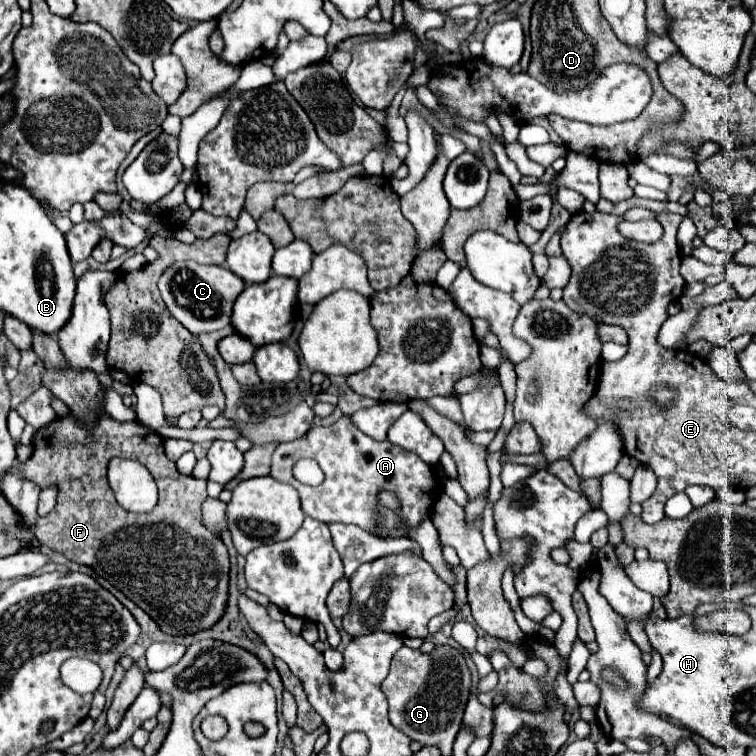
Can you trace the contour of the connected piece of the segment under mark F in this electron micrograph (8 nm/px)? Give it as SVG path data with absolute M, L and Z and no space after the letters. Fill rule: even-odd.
M69 413L67 417L55 419L51 425L35 433L33 455L21 469L23 475L35 481L41 489L49 485L59 487L55 509L47 517L37 519L33 529L41 545L67 555L71 561L93 567L99 577L111 581L145 613L149 613L165 633L187 635L217 623L227 601L229 555L221 537L209 531L201 519L201 505L207 499L207 481L179 473L177 465L167 459L163 439L157 433L141 423L119 423L109 415L103 415L91 433L83 429L73 413ZM111 457L135 459L151 471L159 487L159 503L149 513L131 513L117 503L107 481L107 463Z

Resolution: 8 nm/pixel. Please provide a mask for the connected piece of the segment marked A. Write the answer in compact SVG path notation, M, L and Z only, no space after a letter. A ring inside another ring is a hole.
M347 415L335 425L311 427L305 437L281 443L273 453L271 477L281 483L289 483L299 491L305 515L323 523L353 523L365 531L373 531L373 521L377 515L383 515L387 529L393 529L399 523L395 513L377 505L379 489L391 489L399 495L401 517L409 525L417 525L425 515L429 515L435 499L441 493L441 483L435 469L431 471L431 467L419 455L389 441L373 441L369 435L359 431ZM299 459L313 459L319 463L325 473L325 481L319 487L303 485L293 477L293 465Z

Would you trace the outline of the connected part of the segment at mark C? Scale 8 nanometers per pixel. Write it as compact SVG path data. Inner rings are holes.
M179 261L167 267L159 279L159 291L175 319L183 323L193 335L201 331L217 331L231 323L231 307L237 295L245 289L245 281L223 265L201 265L193 261Z

